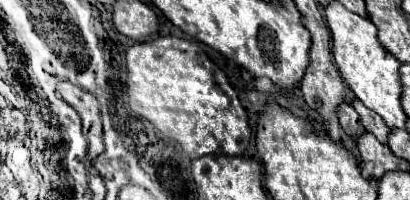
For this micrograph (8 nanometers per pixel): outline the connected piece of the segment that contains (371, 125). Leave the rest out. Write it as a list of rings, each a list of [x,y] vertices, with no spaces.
[[[354,98],[352,106],[354,106],[354,110],[360,114],[360,118],[362,118],[362,126],[364,126],[368,132],[376,134],[382,142],[386,142],[386,136],[388,136],[390,130],[388,130],[388,126],[384,124],[384,120],[382,120],[376,112],[372,112],[370,108],[366,108],[358,98]]]

